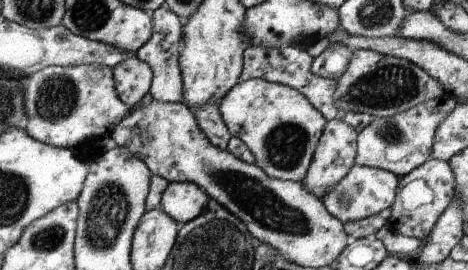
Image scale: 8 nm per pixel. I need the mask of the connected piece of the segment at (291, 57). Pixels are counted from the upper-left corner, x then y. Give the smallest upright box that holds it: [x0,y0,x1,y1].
[241,44,341,120]

